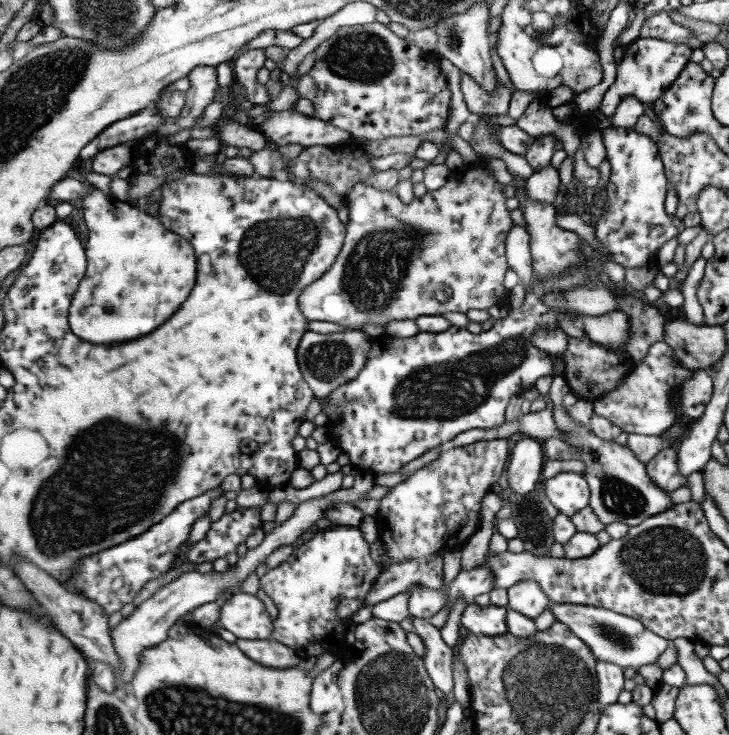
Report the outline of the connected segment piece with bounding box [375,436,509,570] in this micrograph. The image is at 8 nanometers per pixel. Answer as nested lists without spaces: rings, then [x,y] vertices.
[[[499,436],[497,440],[483,440],[461,448],[447,446],[435,462],[391,488],[379,502],[379,512],[375,516],[381,528],[381,542],[389,552],[389,560],[381,564],[383,570],[437,552],[443,556],[449,548],[461,548],[479,530],[483,498],[503,476],[503,464],[509,462],[507,444],[509,442]]]

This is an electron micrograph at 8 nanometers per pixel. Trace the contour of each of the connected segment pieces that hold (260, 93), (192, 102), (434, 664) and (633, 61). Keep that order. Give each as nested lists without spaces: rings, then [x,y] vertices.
[[[251,48],[249,52],[241,54],[233,60],[235,78],[247,88],[249,102],[255,106],[269,106],[271,98],[265,84],[257,82],[257,74],[261,68],[269,68],[269,58],[265,56],[265,48]]]
[[[203,66],[203,68],[195,68],[189,76],[191,80],[191,88],[187,90],[187,108],[183,110],[183,114],[179,116],[181,122],[177,122],[177,126],[181,130],[185,128],[195,128],[195,122],[199,116],[203,116],[205,106],[209,106],[211,102],[215,102],[215,94],[221,88],[221,84],[217,82],[217,72],[215,66]]]
[[[409,616],[409,618],[415,622],[415,632],[423,636],[425,644],[429,646],[423,656],[425,670],[429,678],[435,682],[435,686],[439,688],[439,692],[443,692],[443,702],[447,702],[451,700],[455,686],[453,660],[457,658],[457,648],[451,650],[445,644],[445,640],[441,638],[441,628],[437,628],[431,620],[423,620],[417,616]]]
[[[635,38],[631,42],[623,42],[621,50],[623,58],[617,66],[615,82],[605,90],[599,104],[599,112],[605,118],[613,116],[613,108],[617,108],[623,96],[633,96],[639,102],[653,104],[663,92],[667,92],[671,82],[677,80],[679,72],[689,64],[689,56],[693,52],[687,44],[673,44],[669,40],[657,40],[657,38]]]

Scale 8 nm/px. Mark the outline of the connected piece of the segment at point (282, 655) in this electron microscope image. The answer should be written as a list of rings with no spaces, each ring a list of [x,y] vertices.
[[[235,640],[239,648],[253,658],[255,662],[267,666],[267,668],[297,668],[297,664],[303,660],[295,648],[279,642],[279,640]]]

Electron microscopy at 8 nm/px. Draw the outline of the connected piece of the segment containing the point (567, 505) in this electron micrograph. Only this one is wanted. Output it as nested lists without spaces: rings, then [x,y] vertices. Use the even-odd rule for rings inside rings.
[[[561,472],[541,482],[539,488],[547,494],[549,502],[559,510],[559,514],[565,514],[569,518],[589,506],[591,492],[583,474]]]

